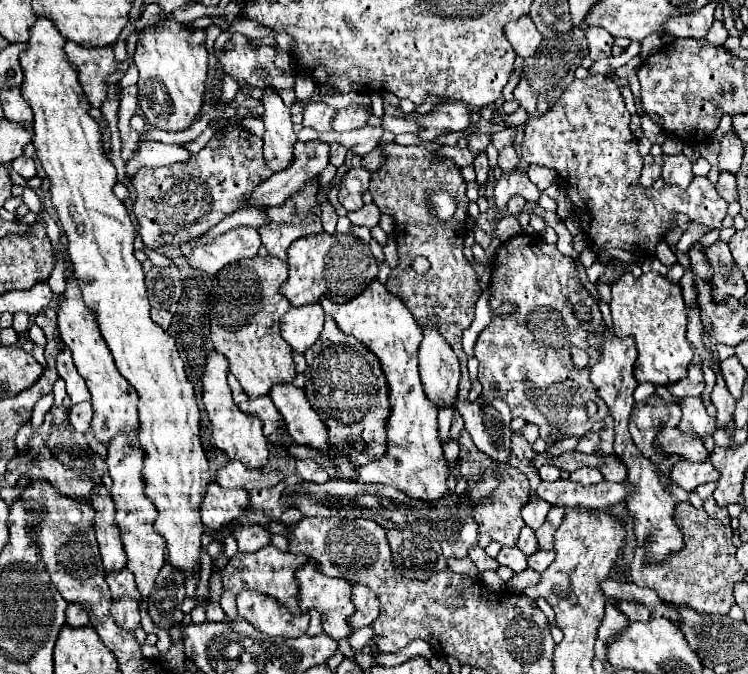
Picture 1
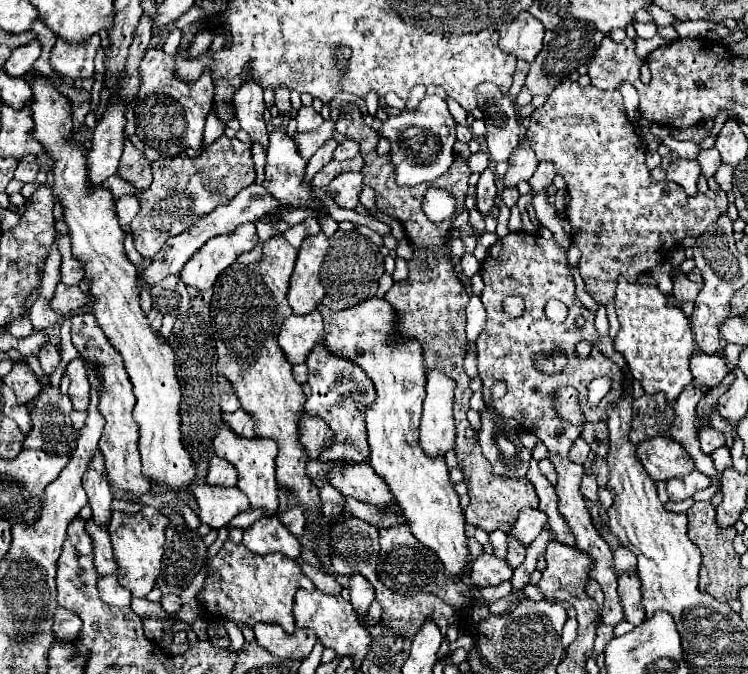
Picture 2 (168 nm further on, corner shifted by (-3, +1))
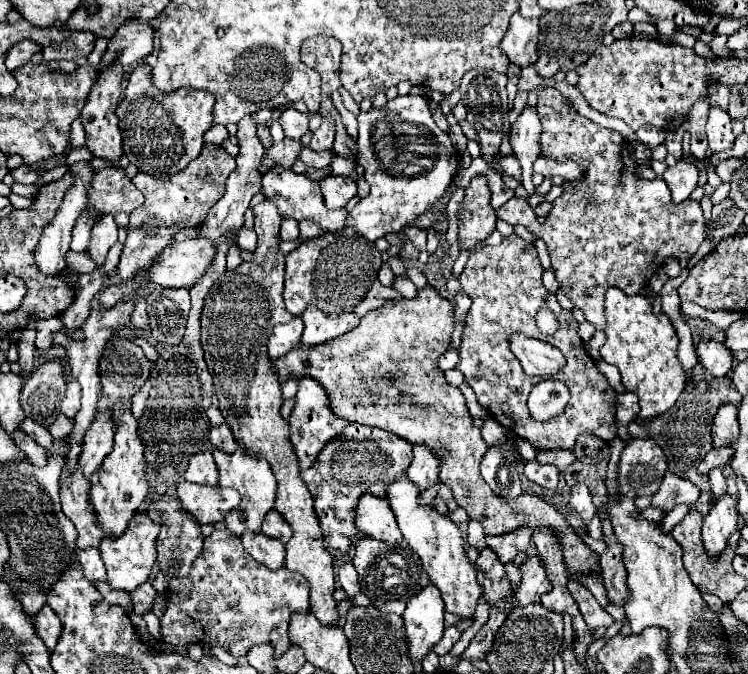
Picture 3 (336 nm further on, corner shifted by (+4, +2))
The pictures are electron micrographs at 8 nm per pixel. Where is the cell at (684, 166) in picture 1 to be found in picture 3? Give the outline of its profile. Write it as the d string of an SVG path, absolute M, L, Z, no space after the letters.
M678 161L674 167L668 167L664 171L662 179L670 187L672 199L682 203L684 199L690 197L690 193L698 185L698 169L696 169L696 165L688 163L688 161Z

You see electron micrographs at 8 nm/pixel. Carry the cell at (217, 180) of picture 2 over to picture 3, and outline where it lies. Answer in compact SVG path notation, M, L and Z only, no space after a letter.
M206 145L202 153L188 163L186 169L166 175L152 175L152 173L138 173L132 181L144 193L146 201L142 207L130 213L130 227L128 239L124 243L124 251L118 263L118 277L128 281L136 275L136 271L148 267L156 253L170 245L174 235L184 227L196 227L204 223L204 217L212 209L216 201L224 195L224 181L234 169L234 157L226 153L220 145Z

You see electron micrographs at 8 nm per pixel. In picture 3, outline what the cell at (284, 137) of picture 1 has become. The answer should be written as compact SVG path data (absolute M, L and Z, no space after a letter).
M284 167L268 169L264 173L264 177L262 177L262 191L278 207L282 217L292 217L296 221L310 219L310 221L318 223L322 229L328 229L328 231L340 231L346 225L346 215L348 215L346 209L336 209L336 211L328 209L324 205L324 199L322 199L318 183L308 179L302 173L294 173L290 167L286 167L286 169Z

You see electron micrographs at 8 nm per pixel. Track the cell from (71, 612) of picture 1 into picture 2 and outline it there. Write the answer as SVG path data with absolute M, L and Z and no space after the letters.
M57 608L55 612L55 624L53 624L53 634L57 640L73 642L81 632L81 618L75 612L69 612L65 608Z

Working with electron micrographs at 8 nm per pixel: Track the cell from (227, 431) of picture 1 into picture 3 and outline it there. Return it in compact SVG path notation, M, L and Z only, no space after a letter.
M238 445L238 449L234 453L224 453L220 449L214 449L212 455L214 455L214 461L220 469L218 485L220 487L232 487L242 495L242 503L236 509L232 509L228 513L228 517L224 519L228 531L232 531L236 535L240 535L244 529L258 533L260 525L264 521L264 515L274 507L274 495L276 495L276 479L274 479L274 473L270 469L268 461L260 455L254 457L252 453L246 453L242 445Z

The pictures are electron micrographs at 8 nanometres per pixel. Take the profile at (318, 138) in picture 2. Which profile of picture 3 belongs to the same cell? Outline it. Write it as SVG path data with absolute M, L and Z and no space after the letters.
M288 137L280 143L274 143L264 157L264 167L260 167L262 173L264 173L264 169L270 169L270 165L292 167L298 161L298 153L300 153L302 147L304 147L302 141L294 141L294 139L288 139Z

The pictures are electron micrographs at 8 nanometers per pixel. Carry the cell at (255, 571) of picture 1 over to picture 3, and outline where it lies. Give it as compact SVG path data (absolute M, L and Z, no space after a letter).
M220 529L204 537L204 549L196 565L192 565L192 573L170 581L168 607L160 619L160 629L170 645L186 645L190 641L218 643L234 657L246 655L254 643L270 641L278 657L290 647L290 615L306 613L310 609L308 599L308 581L300 573L292 573L286 567L274 571L258 565L258 561L244 553L238 535Z

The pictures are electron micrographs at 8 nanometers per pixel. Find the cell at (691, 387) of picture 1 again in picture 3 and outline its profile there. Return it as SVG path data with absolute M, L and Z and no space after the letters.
M700 341L696 347L700 363L714 375L724 377L732 367L732 351L716 341Z

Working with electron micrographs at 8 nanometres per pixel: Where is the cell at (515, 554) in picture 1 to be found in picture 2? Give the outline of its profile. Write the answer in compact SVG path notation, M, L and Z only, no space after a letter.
M495 530L489 534L489 544L493 546L493 554L499 558L505 558L507 554L507 534L503 534L501 530Z

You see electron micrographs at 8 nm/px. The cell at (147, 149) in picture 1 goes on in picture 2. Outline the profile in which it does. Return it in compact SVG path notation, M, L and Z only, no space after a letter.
M213 118L213 120L207 120L207 124L205 124L205 148L209 146L209 144L213 144L219 136L223 136L225 134L225 128L227 128L227 124L223 124L219 118Z

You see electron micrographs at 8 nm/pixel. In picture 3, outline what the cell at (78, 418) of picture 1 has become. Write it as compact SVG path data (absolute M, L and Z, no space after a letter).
M58 415L56 421L48 427L48 431L50 431L50 435L52 435L54 439L62 439L62 437L66 437L66 435L72 431L72 427L74 427L74 421L72 421L70 417Z

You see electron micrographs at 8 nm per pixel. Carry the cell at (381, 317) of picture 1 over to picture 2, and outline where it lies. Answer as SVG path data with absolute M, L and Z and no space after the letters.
M369 298L367 302L347 308L343 312L333 312L327 306L319 304L317 310L323 314L325 320L325 334L323 334L323 344L327 350L331 350L335 356L343 356L357 366L363 368L363 372L371 378L377 398L375 402L367 408L367 436L369 436L369 464L373 466L375 474L387 482L391 492L395 494L405 518L407 526L411 528L411 534L433 550L437 558L443 562L443 570L449 578L463 578L469 574L469 548L467 548L467 534L465 534L465 516L459 506L459 496L453 490L453 484L449 482L449 470L445 466L445 458L429 458L423 448L419 446L419 420L421 420L421 404L425 398L425 372L423 372L423 356L421 356L421 346L413 342L397 342L391 340L393 326L395 326L395 310L383 300L383 298Z

